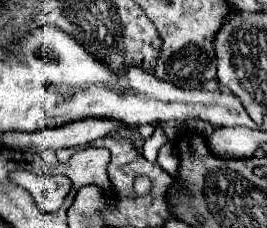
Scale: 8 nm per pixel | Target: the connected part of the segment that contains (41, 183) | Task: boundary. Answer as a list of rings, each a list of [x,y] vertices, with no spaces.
[[[27,170],[17,172],[17,186],[23,186],[37,202],[37,208],[41,212],[55,212],[63,204],[65,196],[71,190],[69,178],[61,174],[47,174],[37,176]]]

